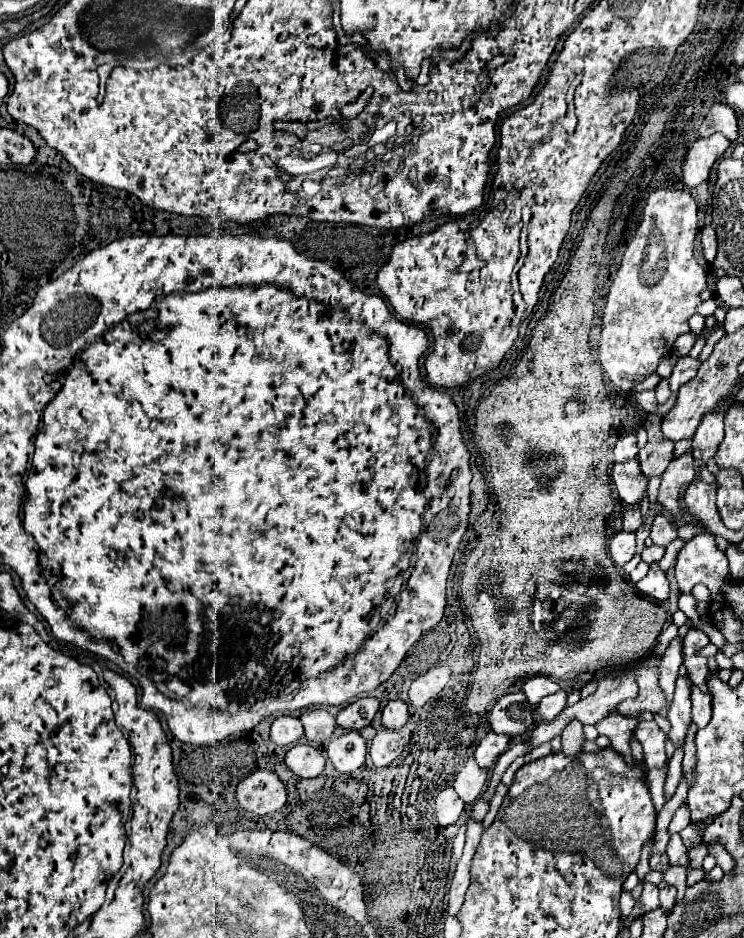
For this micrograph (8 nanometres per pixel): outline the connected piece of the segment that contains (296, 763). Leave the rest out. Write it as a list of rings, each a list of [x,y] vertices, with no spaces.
[[[309,743],[293,745],[285,753],[285,763],[299,777],[317,777],[325,767],[323,755]]]

